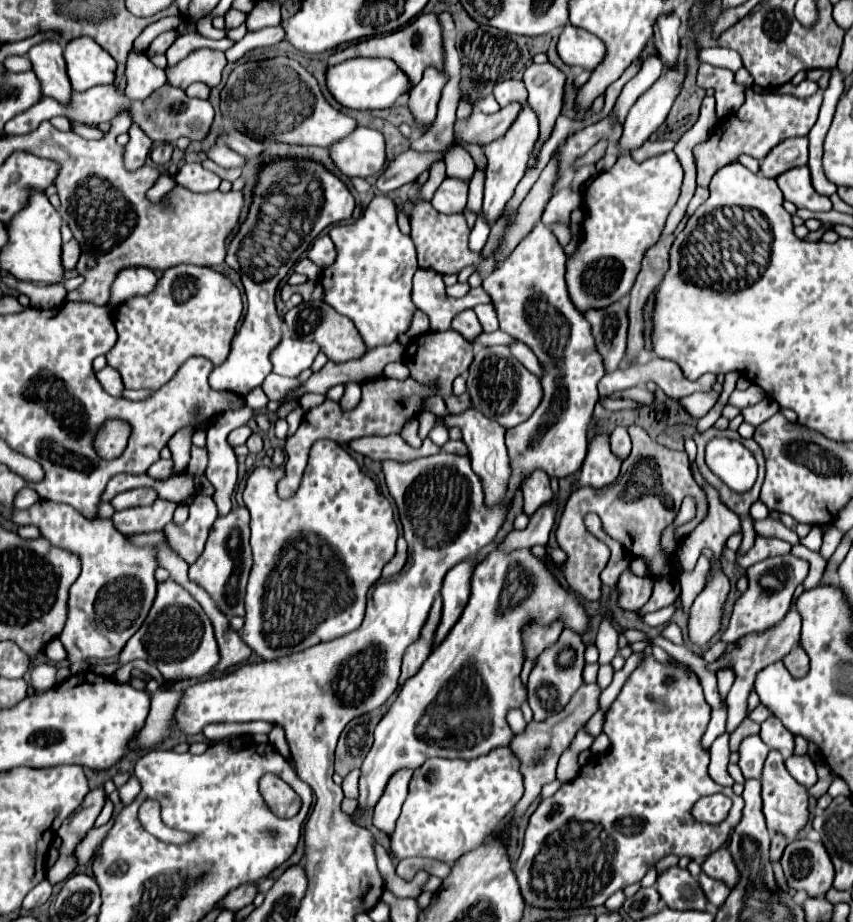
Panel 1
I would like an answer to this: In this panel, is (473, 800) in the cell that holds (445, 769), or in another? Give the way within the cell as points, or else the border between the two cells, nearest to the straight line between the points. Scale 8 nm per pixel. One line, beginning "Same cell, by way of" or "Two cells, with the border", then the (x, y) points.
Same cell, by way of (452, 790)

